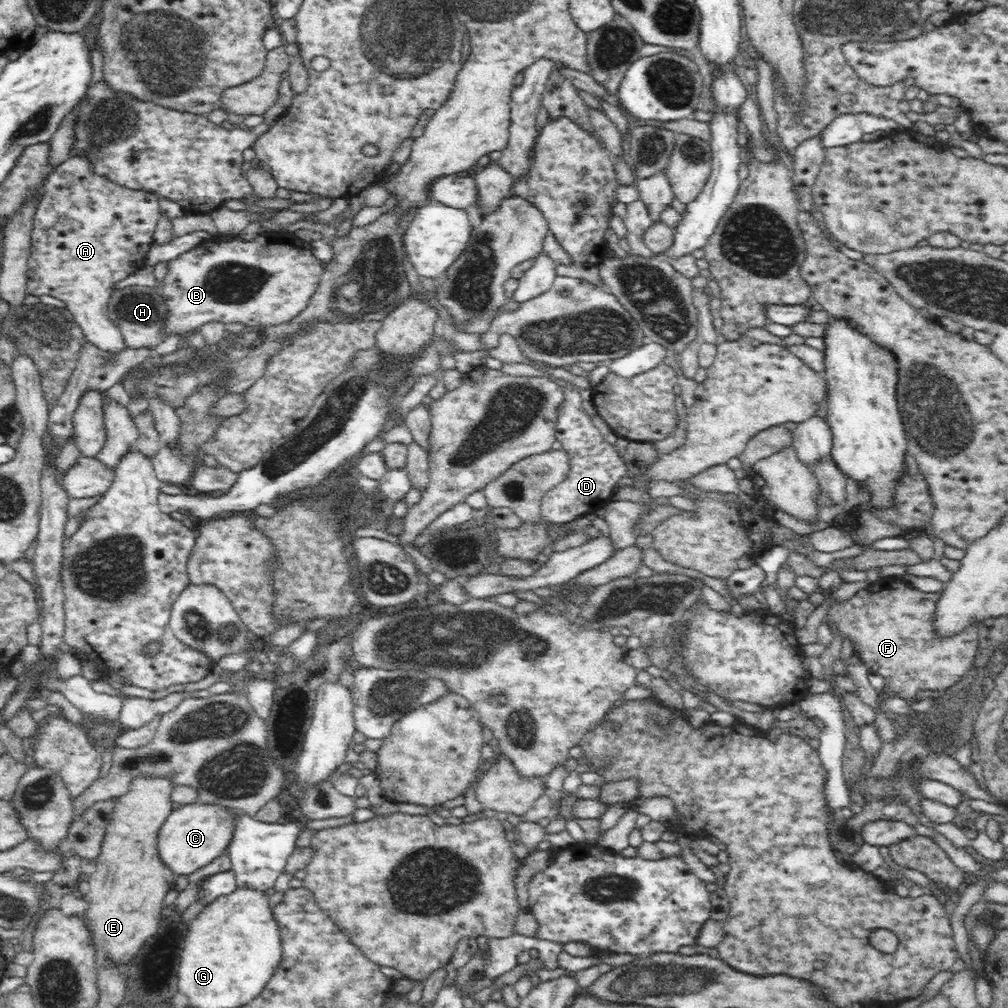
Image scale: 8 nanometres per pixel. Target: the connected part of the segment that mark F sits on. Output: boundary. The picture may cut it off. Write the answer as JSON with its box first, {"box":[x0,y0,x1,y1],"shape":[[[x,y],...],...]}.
{"box":[828,582,980,703],"shape":[[[873,582],[868,590],[860,590],[856,598],[834,602],[828,610],[828,618],[834,618],[838,630],[858,646],[858,659],[874,674],[884,676],[889,689],[909,703],[914,702],[914,694],[918,690],[946,690],[958,683],[977,655],[980,624],[972,624],[965,631],[952,636],[937,636],[937,632],[934,632],[934,604],[938,600],[938,593],[921,592],[913,587],[882,590],[880,582]]]}

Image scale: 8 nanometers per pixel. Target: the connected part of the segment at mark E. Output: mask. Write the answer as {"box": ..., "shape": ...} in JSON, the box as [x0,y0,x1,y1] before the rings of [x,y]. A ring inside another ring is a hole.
{"box":[84,775,176,964],"shape":[[[139,775],[130,782],[129,792],[114,799],[111,818],[107,824],[101,844],[100,854],[94,859],[96,880],[89,880],[90,891],[84,896],[88,900],[88,926],[90,938],[96,942],[98,950],[110,958],[110,963],[126,964],[132,956],[144,946],[144,942],[158,932],[160,926],[160,912],[164,904],[164,896],[173,889],[176,877],[173,872],[162,863],[158,850],[158,831],[174,810],[172,808],[172,789],[170,775]]]}

